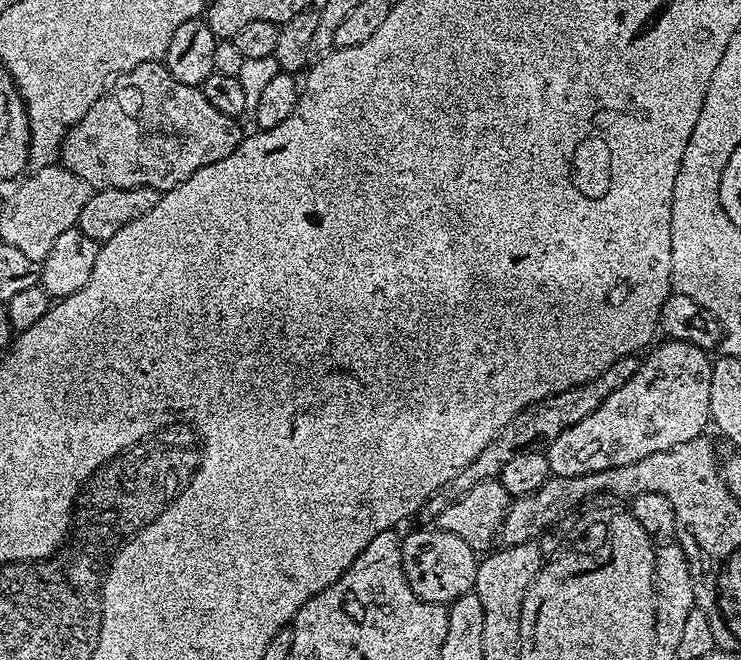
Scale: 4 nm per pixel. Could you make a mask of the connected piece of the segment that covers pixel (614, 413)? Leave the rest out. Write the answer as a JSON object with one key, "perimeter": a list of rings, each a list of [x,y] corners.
{"perimeter":[[[671,338],[657,343],[640,361],[640,369],[594,414],[586,414],[582,422],[570,426],[554,442],[547,445],[548,470],[554,476],[585,476],[591,472],[610,470],[618,466],[630,466],[630,462],[638,462],[650,454],[658,454],[678,446],[682,442],[690,442],[701,435],[704,427],[710,424],[710,370],[712,360],[704,353],[705,349],[698,344],[682,342]]]}

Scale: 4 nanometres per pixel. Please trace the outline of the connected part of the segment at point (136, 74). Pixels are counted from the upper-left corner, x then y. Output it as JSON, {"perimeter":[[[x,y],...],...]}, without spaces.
{"perimeter":[[[151,60],[111,81],[98,102],[64,135],[60,160],[92,190],[146,186],[165,194],[191,180],[202,166],[234,154],[242,139],[236,124],[233,117],[214,110],[199,87],[178,82],[164,63]]]}

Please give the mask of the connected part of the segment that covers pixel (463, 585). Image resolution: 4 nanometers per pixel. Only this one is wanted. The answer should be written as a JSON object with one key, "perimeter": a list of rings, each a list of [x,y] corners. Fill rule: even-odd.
{"perimeter":[[[420,530],[403,537],[400,545],[400,561],[404,577],[418,598],[431,604],[449,605],[462,594],[473,591],[476,586],[477,553],[462,538],[439,530]]]}

